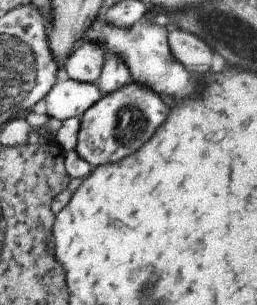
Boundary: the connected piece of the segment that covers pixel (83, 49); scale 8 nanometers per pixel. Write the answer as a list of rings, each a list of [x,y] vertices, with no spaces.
[[[84,38],[65,60],[63,76],[80,82],[96,83],[105,58],[106,52],[100,45]]]

